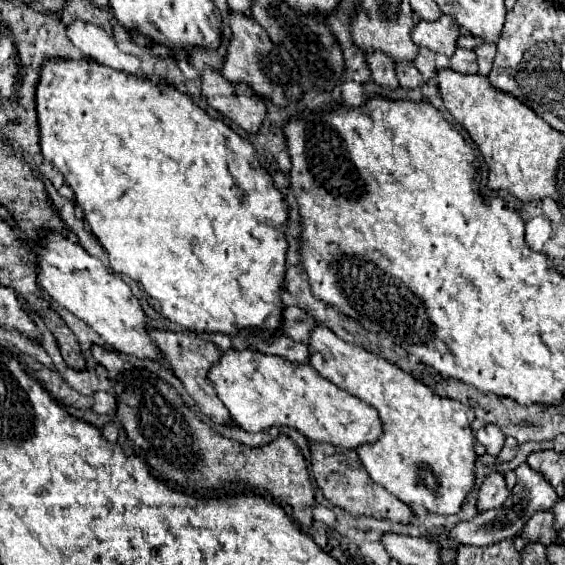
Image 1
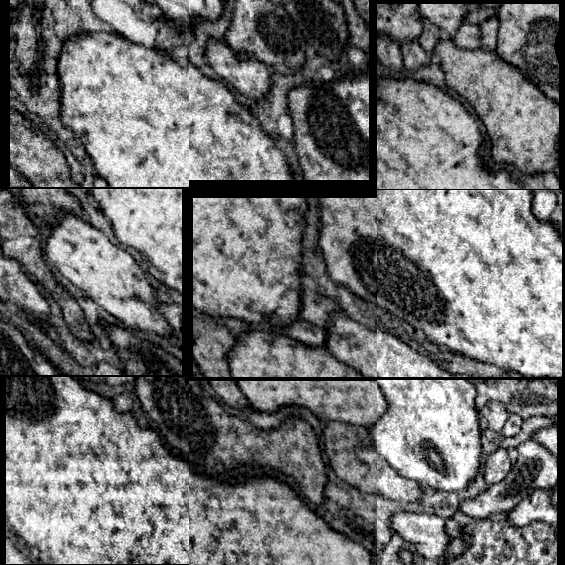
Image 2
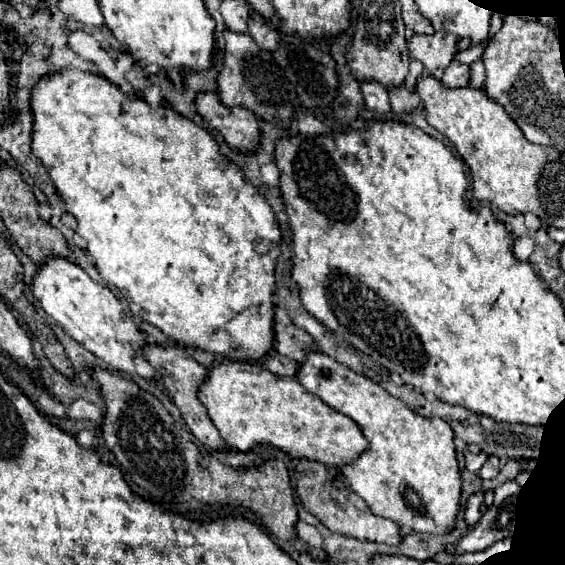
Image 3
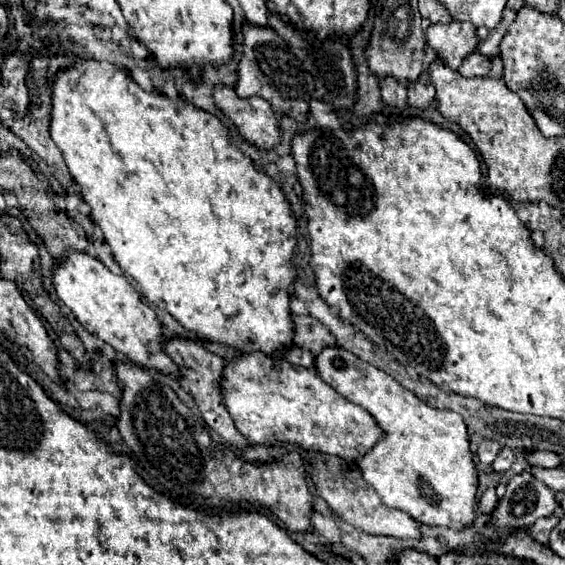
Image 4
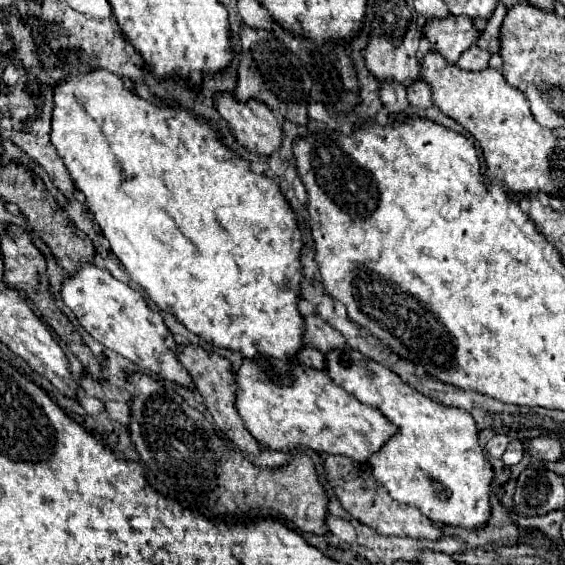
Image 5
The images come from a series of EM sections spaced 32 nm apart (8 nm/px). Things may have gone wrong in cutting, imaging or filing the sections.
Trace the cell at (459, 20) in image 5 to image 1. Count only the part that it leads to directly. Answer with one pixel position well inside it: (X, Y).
(441, 37)

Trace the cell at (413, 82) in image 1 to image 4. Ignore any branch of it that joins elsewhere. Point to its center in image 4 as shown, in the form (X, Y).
(420, 95)

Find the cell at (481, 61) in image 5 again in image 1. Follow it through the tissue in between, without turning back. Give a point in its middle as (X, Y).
(463, 61)

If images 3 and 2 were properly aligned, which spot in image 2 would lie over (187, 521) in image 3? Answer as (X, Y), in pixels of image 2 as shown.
(220, 488)

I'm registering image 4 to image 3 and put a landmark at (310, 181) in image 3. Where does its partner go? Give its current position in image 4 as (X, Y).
(324, 170)

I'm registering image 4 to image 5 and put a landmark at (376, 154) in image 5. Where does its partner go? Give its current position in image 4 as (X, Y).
(377, 157)

